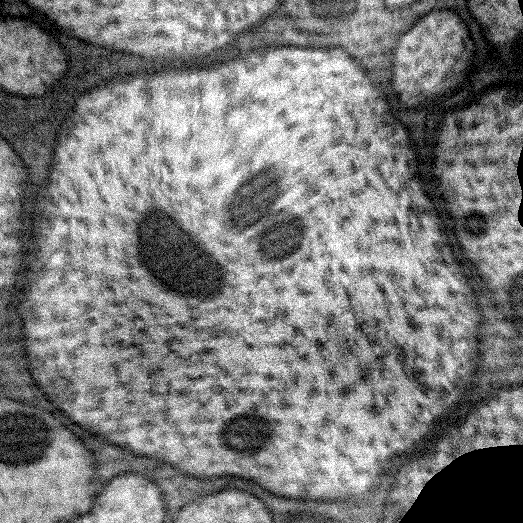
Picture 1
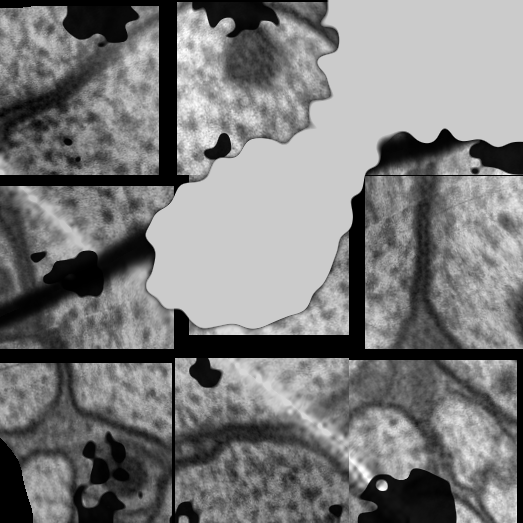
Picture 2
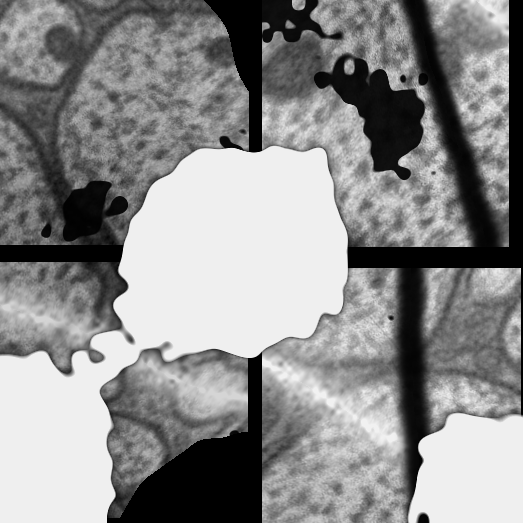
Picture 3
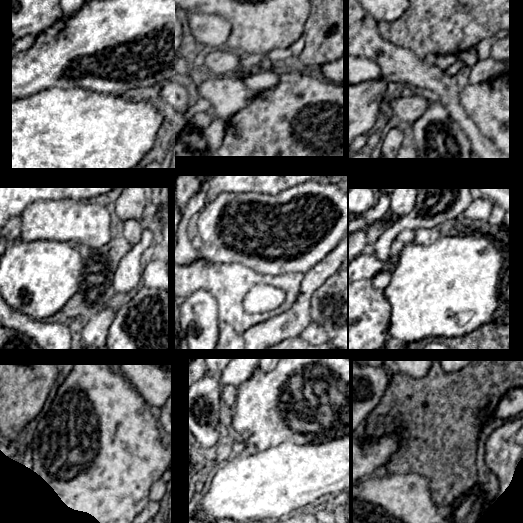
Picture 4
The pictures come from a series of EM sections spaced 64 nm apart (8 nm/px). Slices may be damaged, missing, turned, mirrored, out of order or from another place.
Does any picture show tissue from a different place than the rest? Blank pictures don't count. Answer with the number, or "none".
4

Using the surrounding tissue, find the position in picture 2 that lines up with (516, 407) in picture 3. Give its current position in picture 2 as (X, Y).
(318, 383)

